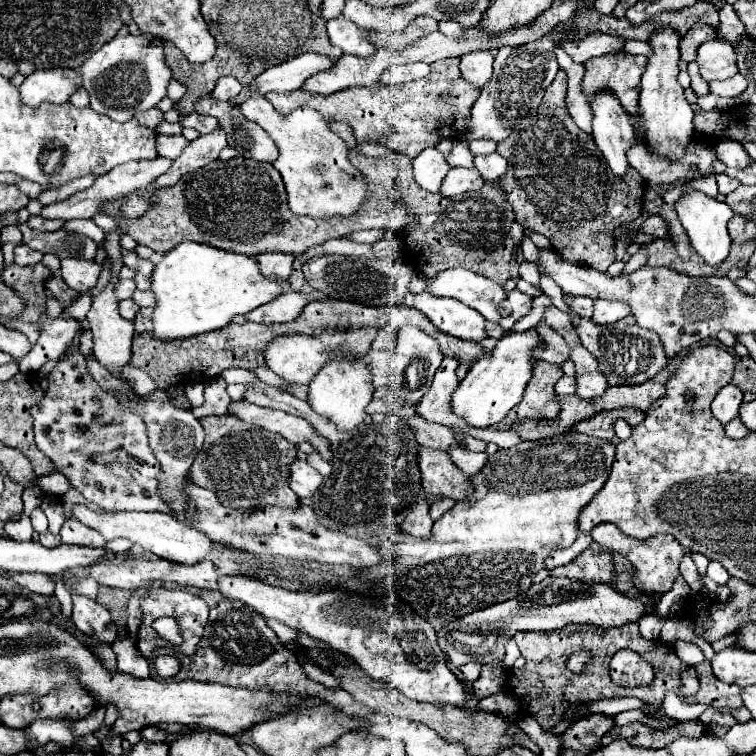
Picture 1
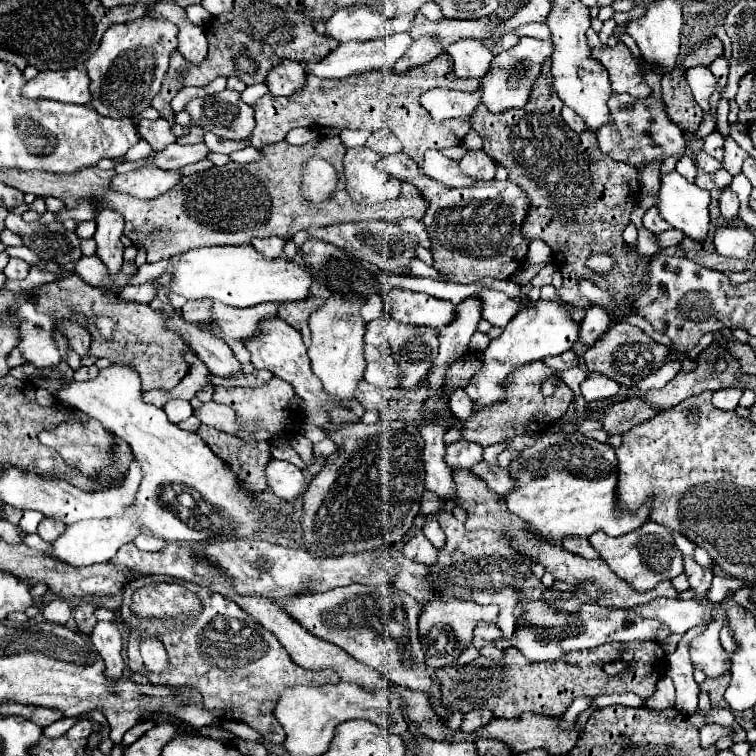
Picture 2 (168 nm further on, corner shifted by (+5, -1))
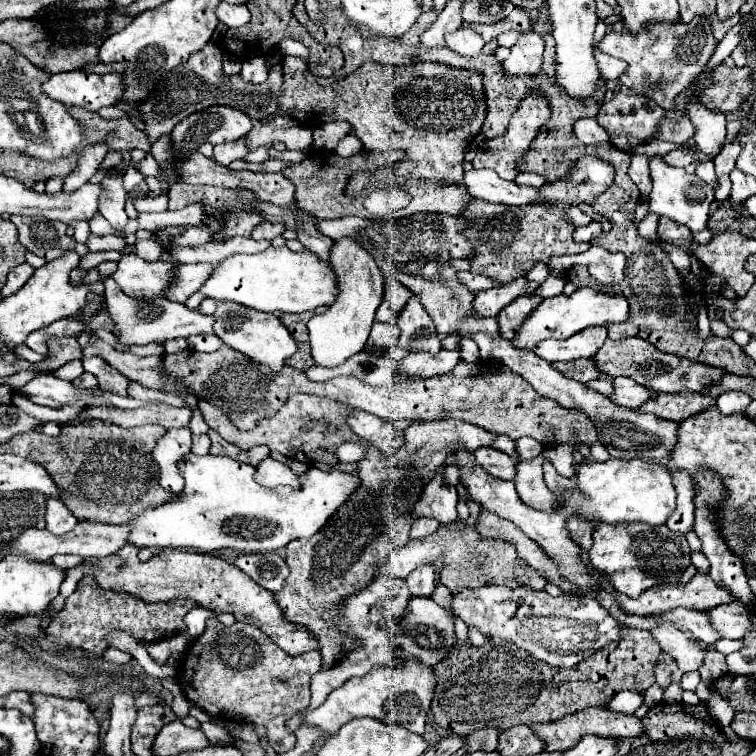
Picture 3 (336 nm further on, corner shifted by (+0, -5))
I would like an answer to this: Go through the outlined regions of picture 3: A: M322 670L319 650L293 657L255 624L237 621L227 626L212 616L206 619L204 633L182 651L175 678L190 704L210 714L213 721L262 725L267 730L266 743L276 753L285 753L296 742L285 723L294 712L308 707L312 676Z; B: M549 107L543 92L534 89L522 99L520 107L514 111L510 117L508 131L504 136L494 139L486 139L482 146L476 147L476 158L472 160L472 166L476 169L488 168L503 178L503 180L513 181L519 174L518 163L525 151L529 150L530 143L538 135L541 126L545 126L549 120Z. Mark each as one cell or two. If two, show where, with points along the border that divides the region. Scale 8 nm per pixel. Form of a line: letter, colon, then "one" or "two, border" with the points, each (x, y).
A: one
B: one

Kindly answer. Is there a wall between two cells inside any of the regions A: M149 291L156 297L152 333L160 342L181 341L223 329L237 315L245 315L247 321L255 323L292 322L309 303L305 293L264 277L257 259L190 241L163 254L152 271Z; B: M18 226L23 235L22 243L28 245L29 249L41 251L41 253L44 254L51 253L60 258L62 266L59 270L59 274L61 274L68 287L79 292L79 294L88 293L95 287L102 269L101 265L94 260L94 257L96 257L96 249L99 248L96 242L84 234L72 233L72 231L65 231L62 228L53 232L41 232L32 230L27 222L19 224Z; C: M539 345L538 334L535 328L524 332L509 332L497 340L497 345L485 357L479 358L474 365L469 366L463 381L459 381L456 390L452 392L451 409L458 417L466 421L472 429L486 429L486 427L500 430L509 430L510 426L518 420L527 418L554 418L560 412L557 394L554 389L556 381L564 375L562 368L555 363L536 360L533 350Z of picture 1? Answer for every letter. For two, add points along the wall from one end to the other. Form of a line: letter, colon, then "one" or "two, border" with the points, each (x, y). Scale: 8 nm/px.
A: two, border (287, 288), (267, 302), (256, 306), (244, 314)
B: two, border (61, 260), (64, 257), (93, 260)
C: two, border (536, 360), (522, 397), (497, 426)

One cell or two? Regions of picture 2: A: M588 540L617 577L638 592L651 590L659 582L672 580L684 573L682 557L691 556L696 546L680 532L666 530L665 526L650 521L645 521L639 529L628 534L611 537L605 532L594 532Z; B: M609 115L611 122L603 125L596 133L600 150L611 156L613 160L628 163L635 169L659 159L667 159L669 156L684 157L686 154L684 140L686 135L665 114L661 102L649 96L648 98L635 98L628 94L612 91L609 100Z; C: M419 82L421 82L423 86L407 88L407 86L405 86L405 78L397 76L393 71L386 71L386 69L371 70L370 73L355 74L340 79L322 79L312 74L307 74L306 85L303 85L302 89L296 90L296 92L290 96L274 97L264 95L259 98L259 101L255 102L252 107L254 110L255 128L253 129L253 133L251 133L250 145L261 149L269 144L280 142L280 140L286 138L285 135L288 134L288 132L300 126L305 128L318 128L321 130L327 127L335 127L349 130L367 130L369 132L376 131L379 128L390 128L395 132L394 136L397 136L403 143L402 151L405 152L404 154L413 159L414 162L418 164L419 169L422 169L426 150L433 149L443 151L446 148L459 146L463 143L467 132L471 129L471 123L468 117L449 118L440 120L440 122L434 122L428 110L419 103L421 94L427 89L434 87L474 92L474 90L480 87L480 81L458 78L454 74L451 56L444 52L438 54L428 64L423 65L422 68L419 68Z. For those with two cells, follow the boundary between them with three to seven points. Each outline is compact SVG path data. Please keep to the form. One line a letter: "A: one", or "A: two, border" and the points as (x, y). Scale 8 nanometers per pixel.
A: two, border (671, 531), (670, 535), (682, 556)
B: one
C: one

